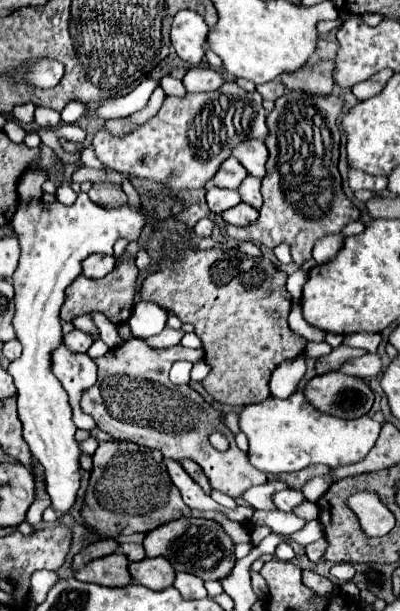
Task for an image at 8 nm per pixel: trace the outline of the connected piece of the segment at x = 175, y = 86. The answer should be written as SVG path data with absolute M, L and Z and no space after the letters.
M170 75L164 76L160 80L160 83L166 95L183 97L186 94L186 89L182 81L175 79Z

